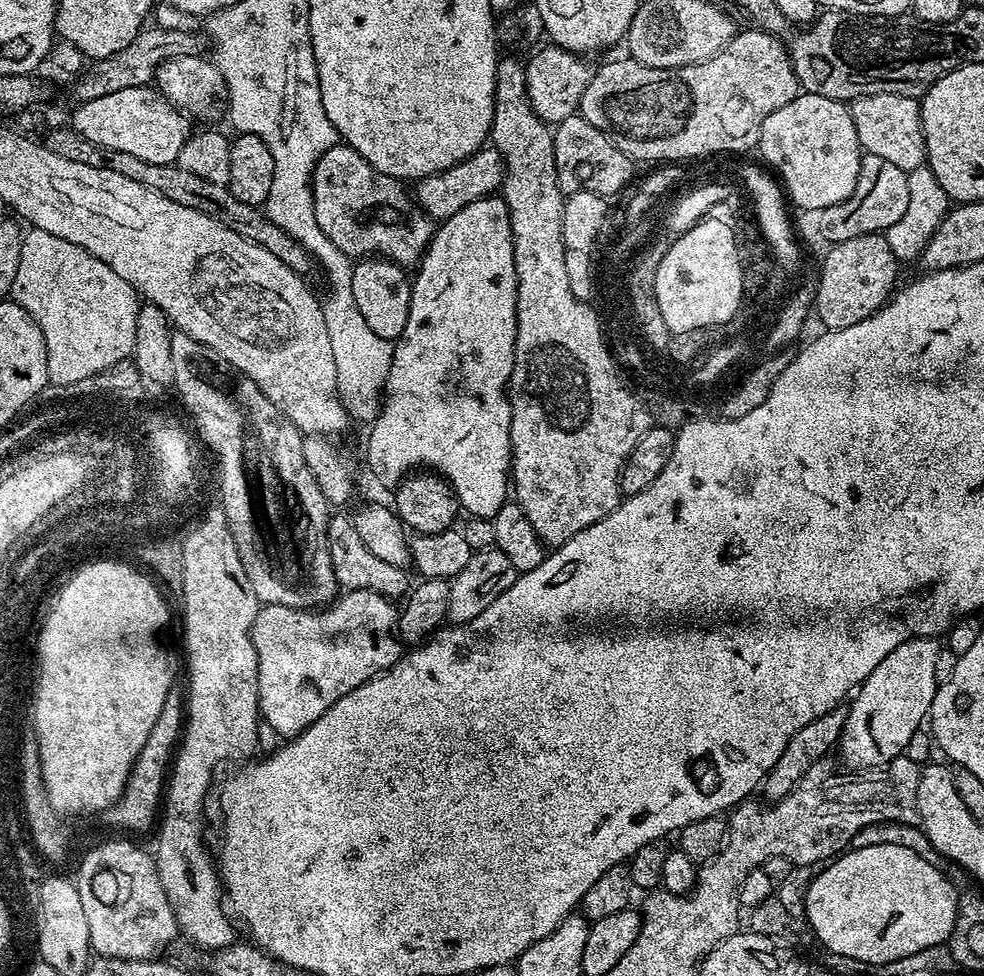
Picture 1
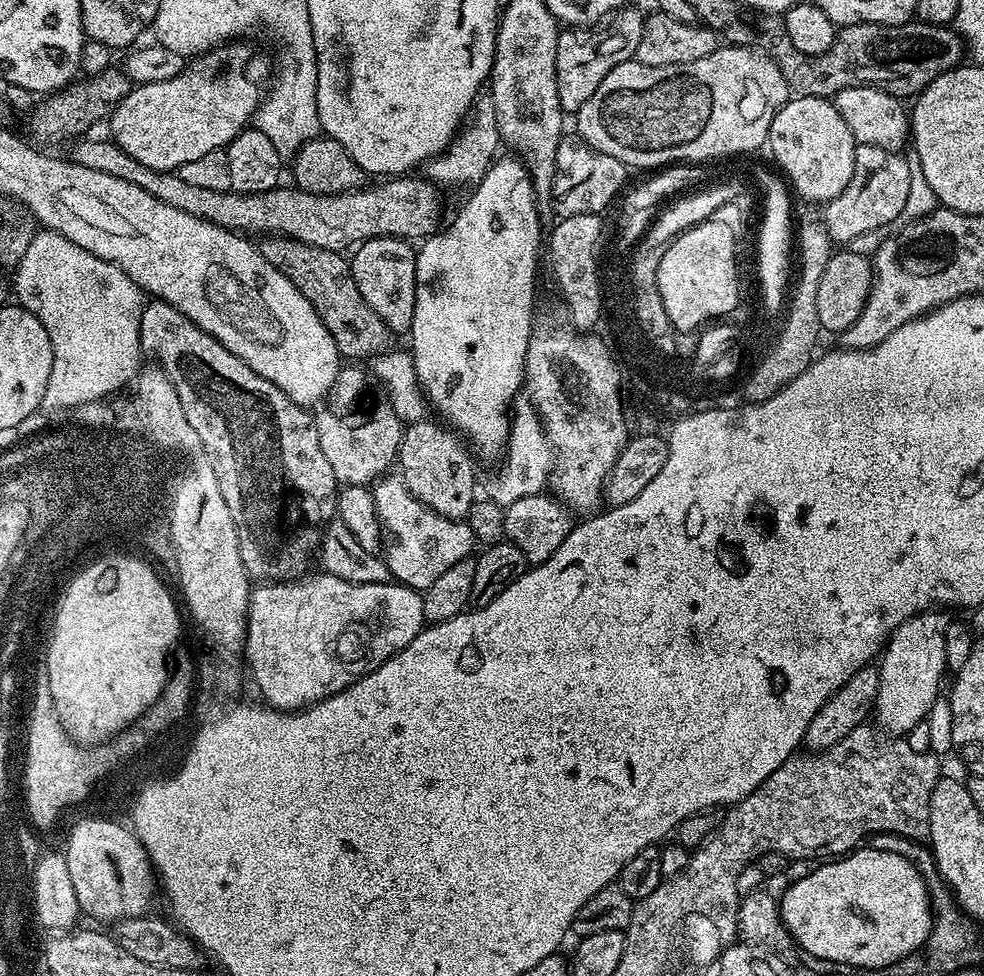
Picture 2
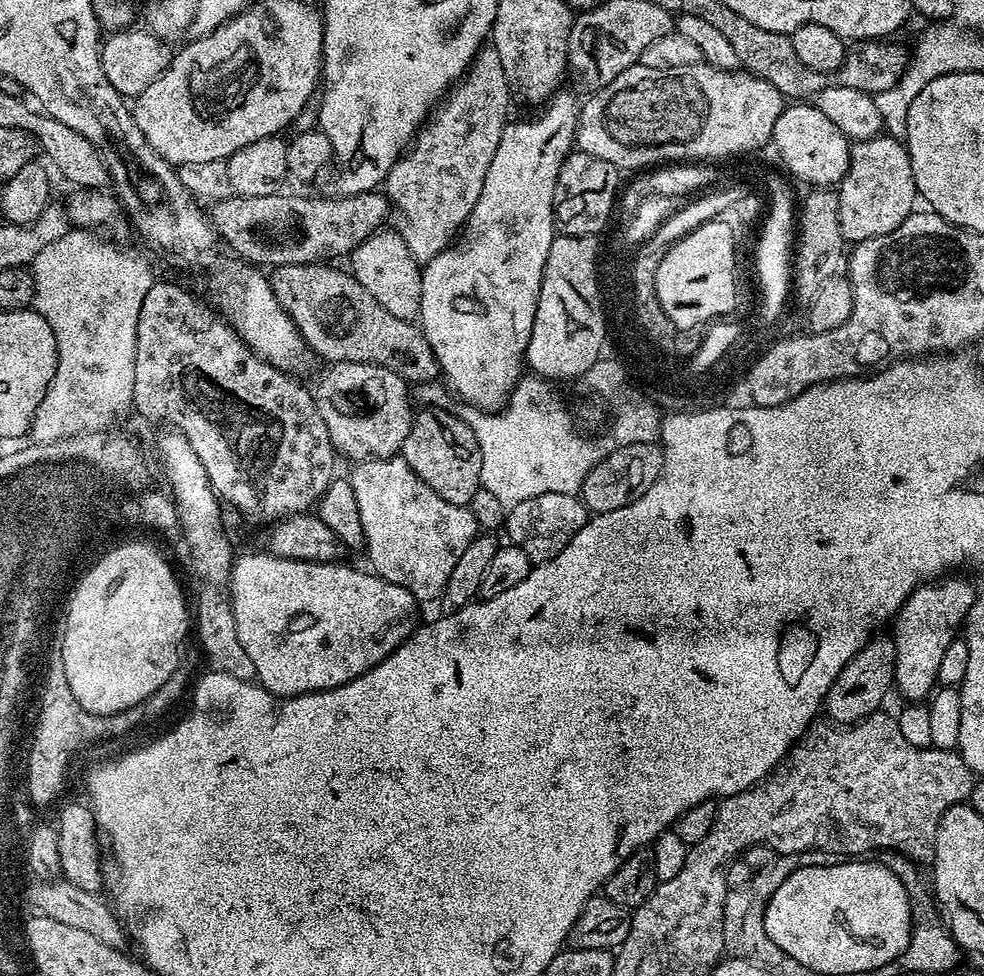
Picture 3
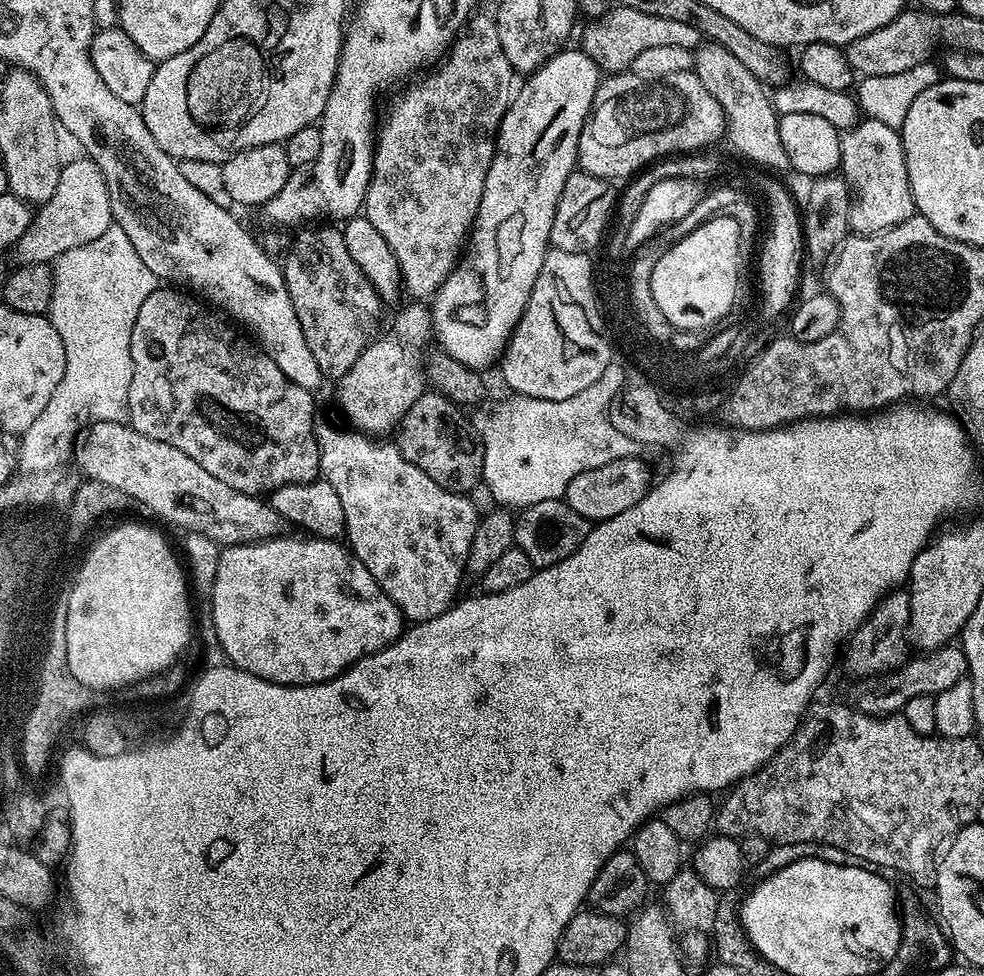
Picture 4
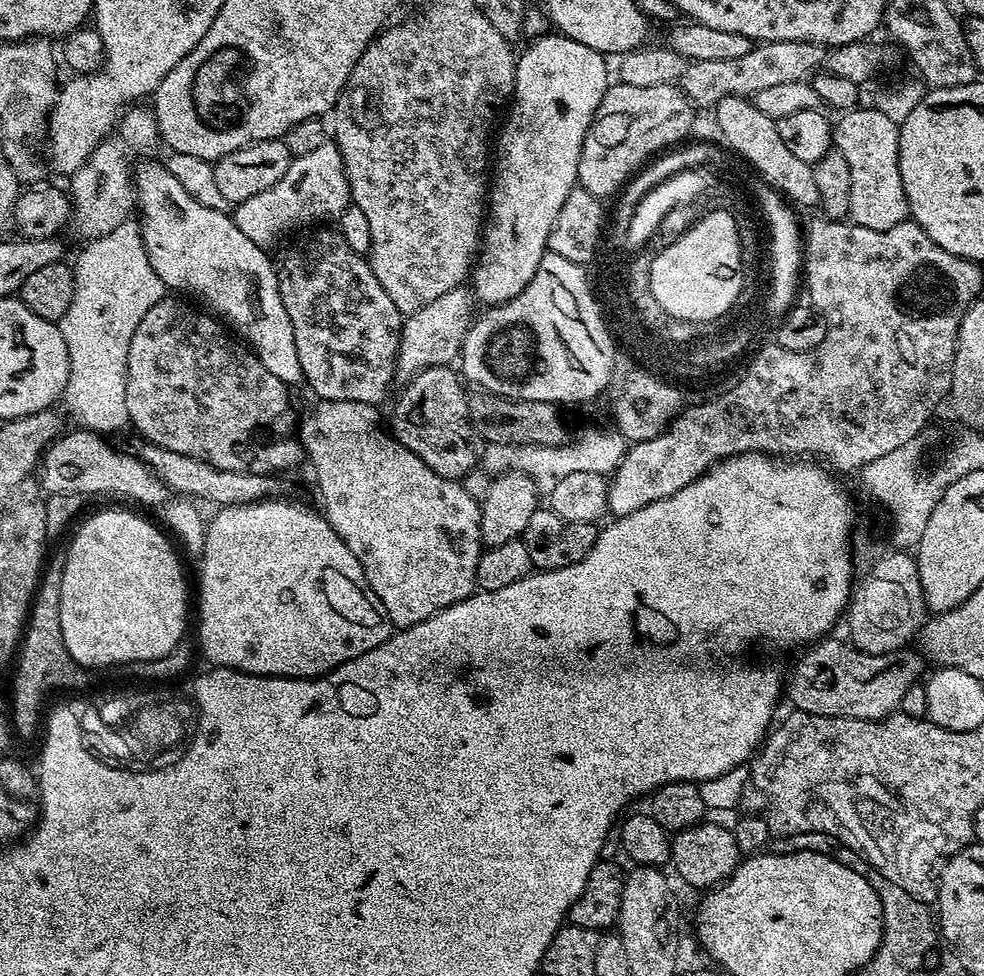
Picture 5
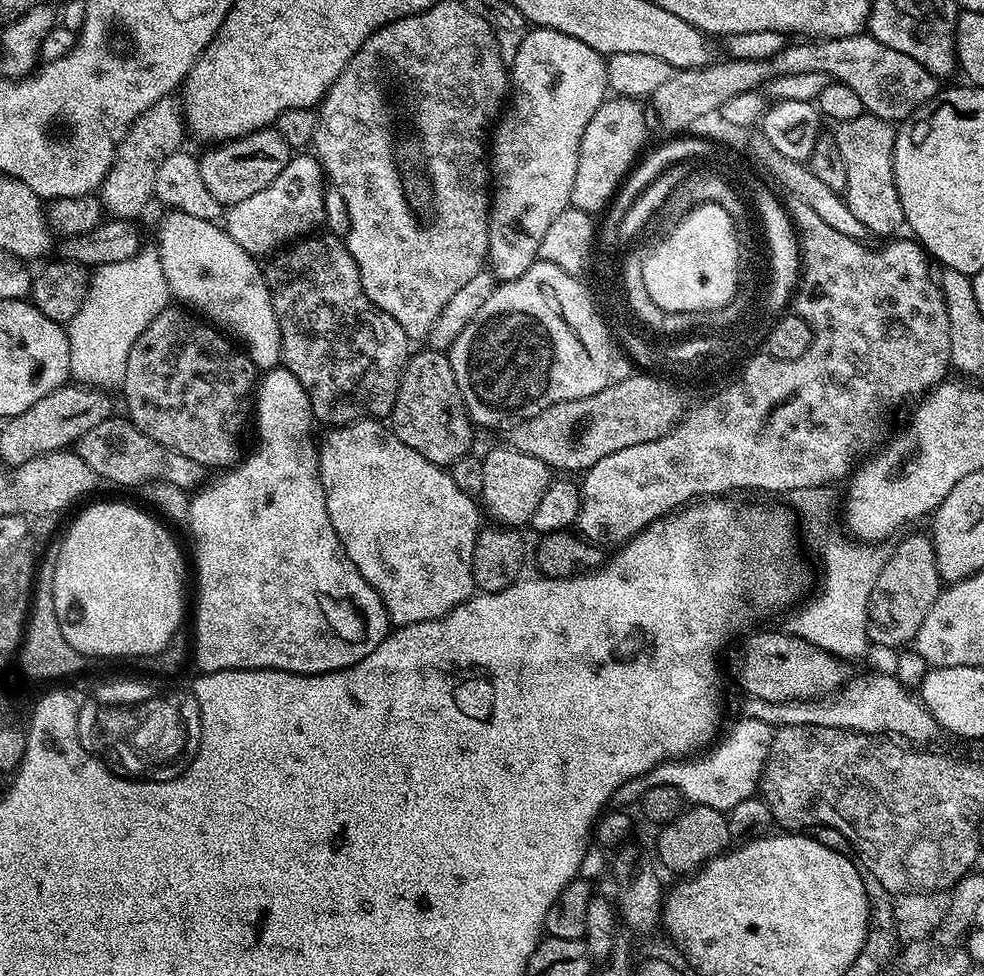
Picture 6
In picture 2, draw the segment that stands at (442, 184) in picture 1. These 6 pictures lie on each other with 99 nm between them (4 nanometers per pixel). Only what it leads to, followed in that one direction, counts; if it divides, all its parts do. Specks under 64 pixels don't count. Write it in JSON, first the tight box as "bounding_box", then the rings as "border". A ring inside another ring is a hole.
{"bounding_box":[76,138,444,253],"border":[[[108,138],[80,143],[76,162],[88,169],[102,170],[112,177],[134,182],[134,186],[142,186],[142,190],[166,202],[166,206],[194,214],[194,218],[202,218],[229,232],[292,236],[310,246],[331,252],[343,253],[344,248],[359,246],[375,236],[399,236],[409,242],[416,242],[421,238],[435,236],[442,228],[440,215],[444,212],[444,204],[440,201],[439,190],[435,188],[437,185],[431,179],[419,180],[416,174],[388,178],[383,182],[376,182],[373,188],[364,186],[359,190],[331,194],[302,192],[295,186],[277,186],[265,192],[219,192],[205,190],[202,186],[190,186],[190,182],[182,182],[176,172],[150,170],[150,166],[142,166],[142,162],[127,156],[115,141]]]}

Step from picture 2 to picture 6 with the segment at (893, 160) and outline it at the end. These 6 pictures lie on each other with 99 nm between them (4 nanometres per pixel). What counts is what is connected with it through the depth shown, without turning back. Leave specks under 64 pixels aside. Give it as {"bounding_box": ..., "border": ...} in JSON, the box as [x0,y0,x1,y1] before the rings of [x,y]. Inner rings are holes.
{"bounding_box":[834,114,905,237],"border":[[[865,114],[839,124],[834,135],[838,150],[842,150],[842,162],[846,162],[846,186],[843,195],[849,210],[873,237],[895,237],[899,233],[896,231],[905,227],[904,211],[898,198],[892,165],[896,128],[887,120]]]}

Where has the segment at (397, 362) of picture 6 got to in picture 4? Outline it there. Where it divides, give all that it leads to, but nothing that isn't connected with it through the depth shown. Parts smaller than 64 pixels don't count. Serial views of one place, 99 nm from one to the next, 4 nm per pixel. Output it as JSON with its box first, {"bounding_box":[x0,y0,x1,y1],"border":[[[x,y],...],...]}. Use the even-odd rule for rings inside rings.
{"bounding_box":[282,226,382,382],"border":[[[308,226],[297,232],[300,233],[288,257],[282,260],[286,290],[320,373],[329,381],[339,382],[377,335],[382,301],[362,270],[358,270],[358,262],[350,258],[339,227]]]}

